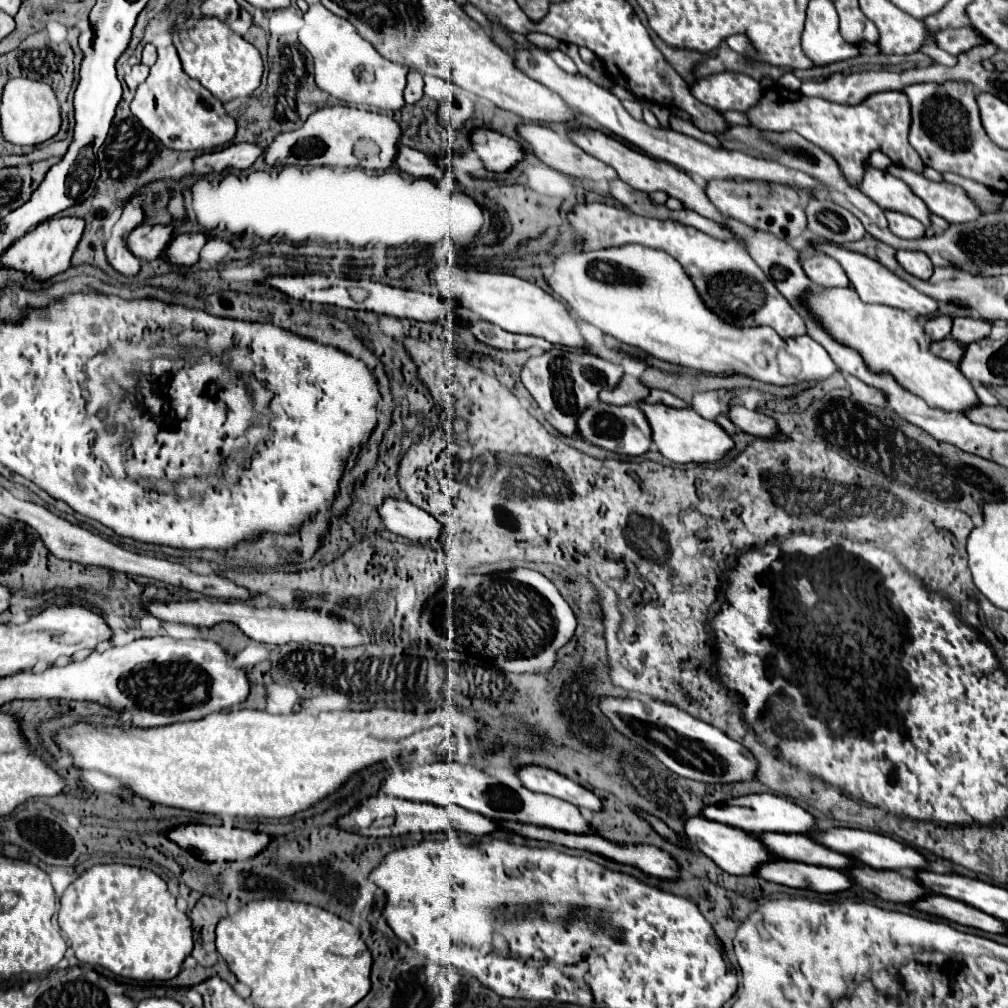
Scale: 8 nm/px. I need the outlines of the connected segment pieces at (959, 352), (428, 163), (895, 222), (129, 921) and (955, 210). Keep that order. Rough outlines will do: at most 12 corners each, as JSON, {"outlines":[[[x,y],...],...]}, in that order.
{"outlines":[[[952,338],[932,342],[932,352],[944,360],[960,362],[966,346]],[[400,146],[396,168],[414,178],[442,180],[438,156]],[[886,212],[890,230],[900,238],[914,240],[926,228],[912,216]],[[102,864],[60,898],[82,964],[178,976],[190,918],[152,870]],[[896,166],[932,214],[948,224],[972,222],[982,210],[956,184],[932,182]]]}

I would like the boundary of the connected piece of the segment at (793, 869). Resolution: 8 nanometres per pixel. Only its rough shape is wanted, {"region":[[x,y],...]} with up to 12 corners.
{"region":[[792,860],[762,864],[768,882],[814,892],[852,888],[846,872]]}

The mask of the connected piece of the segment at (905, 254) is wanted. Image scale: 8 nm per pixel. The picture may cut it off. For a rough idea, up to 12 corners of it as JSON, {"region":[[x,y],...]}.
{"region":[[900,250],[896,262],[908,274],[928,280],[934,270],[922,252]]}

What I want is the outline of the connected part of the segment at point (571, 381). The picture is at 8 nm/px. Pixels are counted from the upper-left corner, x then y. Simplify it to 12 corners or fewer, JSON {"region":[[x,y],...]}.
{"region":[[548,350],[526,360],[522,384],[562,434],[622,366]]}

